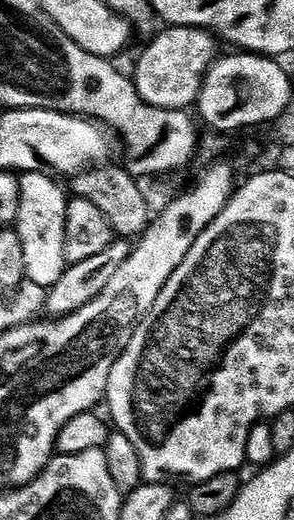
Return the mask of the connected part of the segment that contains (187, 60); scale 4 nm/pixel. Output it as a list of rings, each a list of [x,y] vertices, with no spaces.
[[[173,26],[164,31],[148,41],[152,42],[144,48],[135,66],[133,81],[139,95],[149,104],[166,110],[187,110],[198,103],[203,78],[216,60],[216,39],[208,31],[194,30],[192,26]]]

